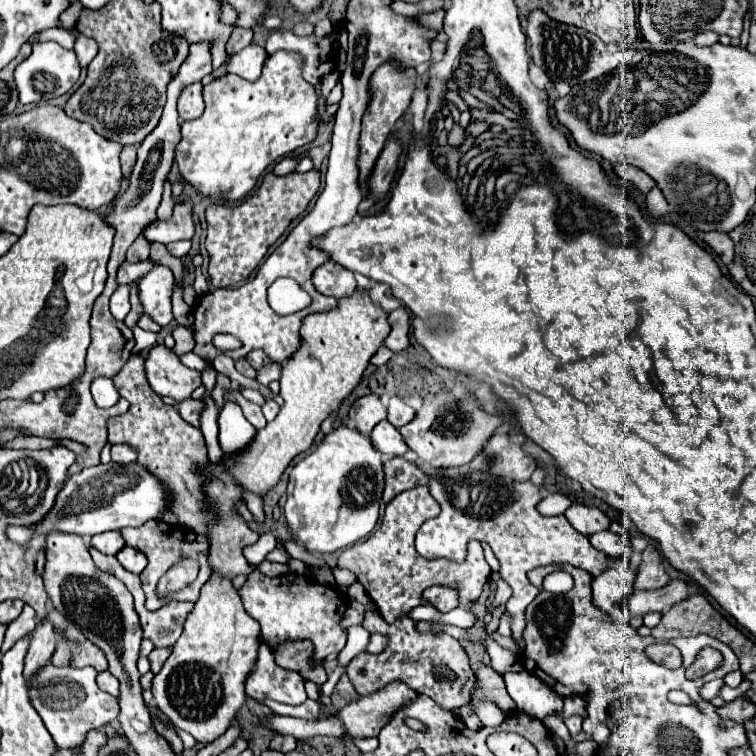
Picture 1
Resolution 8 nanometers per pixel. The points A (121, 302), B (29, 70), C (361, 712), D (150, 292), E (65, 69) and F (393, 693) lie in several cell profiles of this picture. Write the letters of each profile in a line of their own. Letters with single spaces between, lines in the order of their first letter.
A
B E
C F
D

